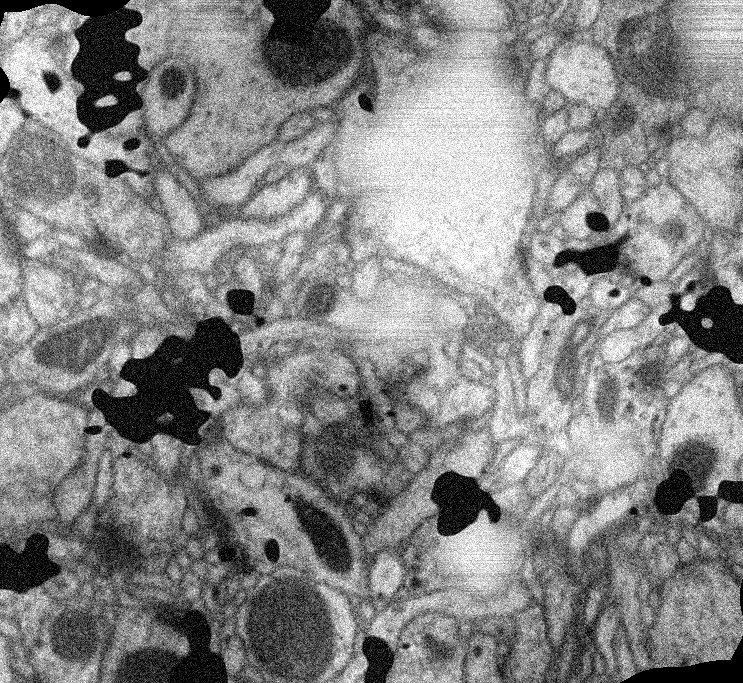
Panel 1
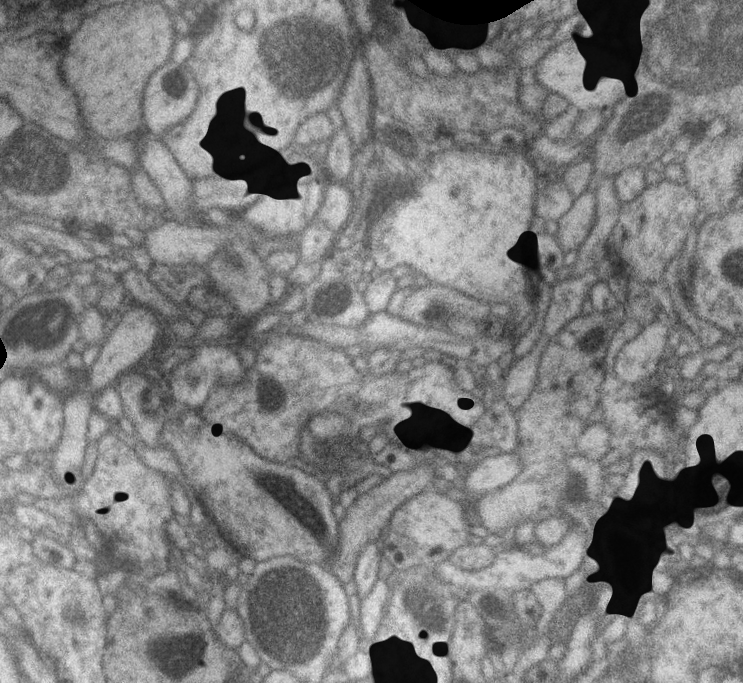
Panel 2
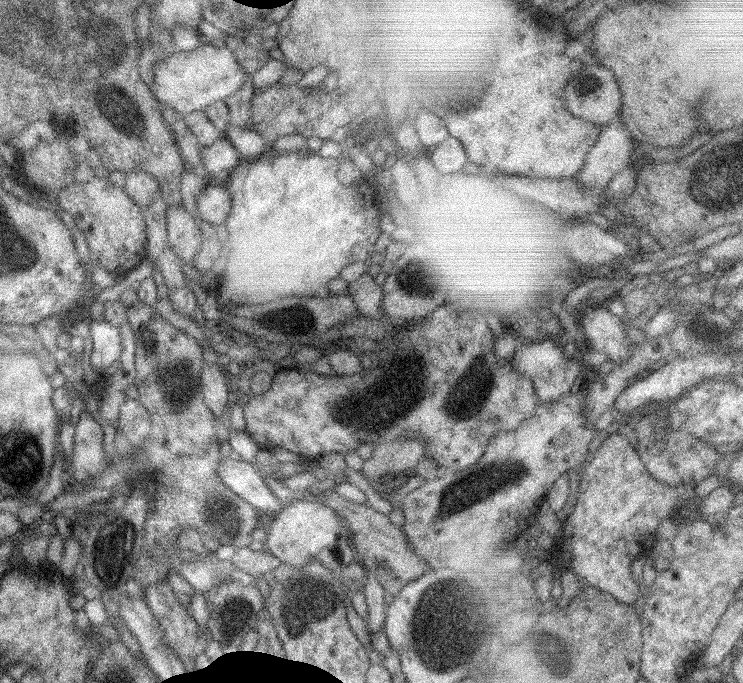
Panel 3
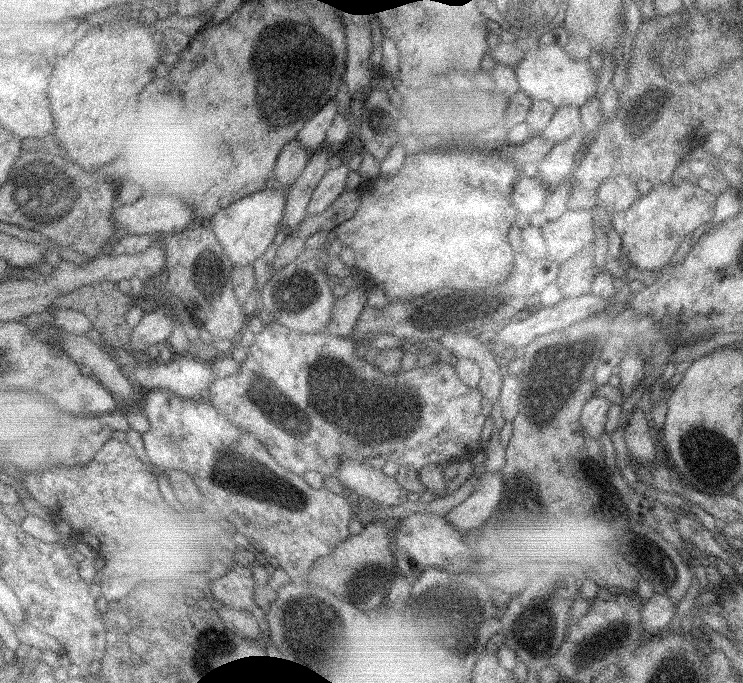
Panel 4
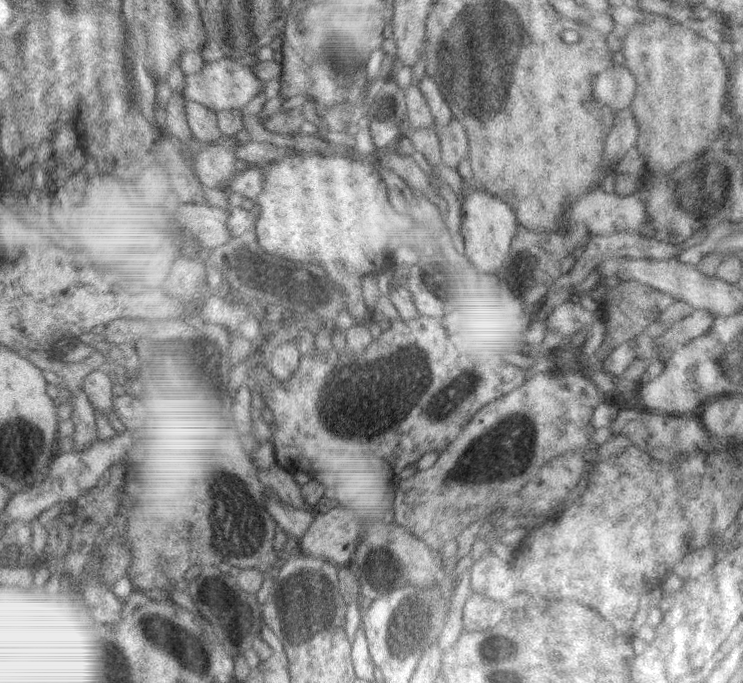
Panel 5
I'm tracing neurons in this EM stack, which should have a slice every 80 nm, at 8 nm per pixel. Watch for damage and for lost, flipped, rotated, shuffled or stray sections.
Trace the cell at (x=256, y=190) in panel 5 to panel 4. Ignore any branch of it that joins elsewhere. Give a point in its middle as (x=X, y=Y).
(x=529, y=193)

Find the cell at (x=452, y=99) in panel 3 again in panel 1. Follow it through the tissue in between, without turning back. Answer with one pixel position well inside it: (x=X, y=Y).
(x=295, y=56)

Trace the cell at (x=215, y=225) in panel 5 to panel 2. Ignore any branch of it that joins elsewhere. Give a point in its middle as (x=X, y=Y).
(x=572, y=226)

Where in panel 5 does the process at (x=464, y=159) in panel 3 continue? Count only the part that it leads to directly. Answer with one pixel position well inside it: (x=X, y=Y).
(x=454, y=145)

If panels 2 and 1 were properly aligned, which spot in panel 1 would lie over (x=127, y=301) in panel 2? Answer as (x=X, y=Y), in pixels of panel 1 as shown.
(x=144, y=319)

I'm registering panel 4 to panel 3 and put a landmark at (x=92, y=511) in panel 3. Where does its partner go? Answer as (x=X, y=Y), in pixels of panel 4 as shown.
(x=655, y=518)

